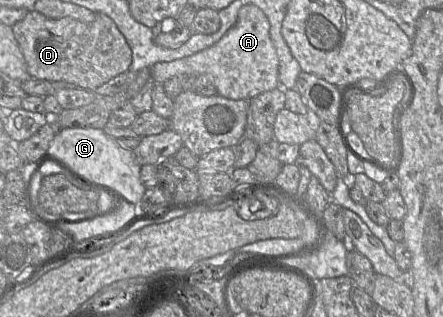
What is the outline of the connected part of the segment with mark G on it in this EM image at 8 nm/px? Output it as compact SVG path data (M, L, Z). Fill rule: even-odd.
M59 129L44 156L58 160L79 176L101 186L106 193L115 194L137 206L146 191L140 180L141 165L136 161L132 150L121 146L106 135L103 129Z

